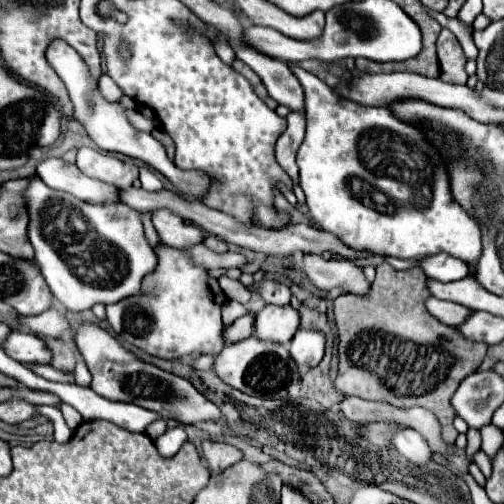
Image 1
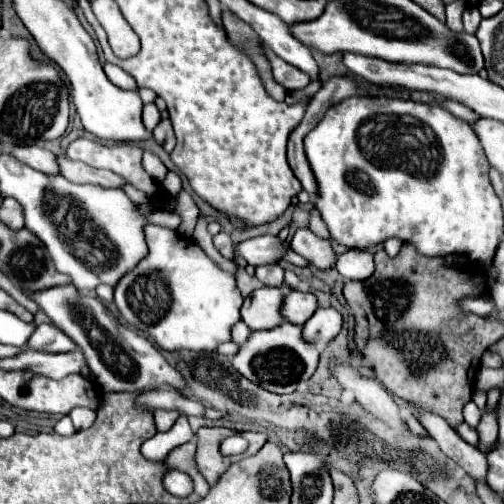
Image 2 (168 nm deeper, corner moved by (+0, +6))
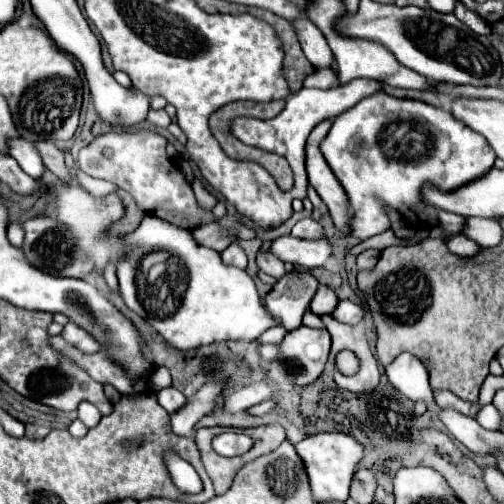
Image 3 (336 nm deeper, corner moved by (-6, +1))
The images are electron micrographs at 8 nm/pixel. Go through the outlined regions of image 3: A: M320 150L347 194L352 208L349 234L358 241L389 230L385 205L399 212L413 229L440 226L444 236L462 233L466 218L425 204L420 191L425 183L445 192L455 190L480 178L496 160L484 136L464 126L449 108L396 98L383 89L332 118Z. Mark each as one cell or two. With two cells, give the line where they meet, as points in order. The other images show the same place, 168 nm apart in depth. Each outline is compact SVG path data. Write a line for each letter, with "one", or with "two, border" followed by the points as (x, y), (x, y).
A: one

